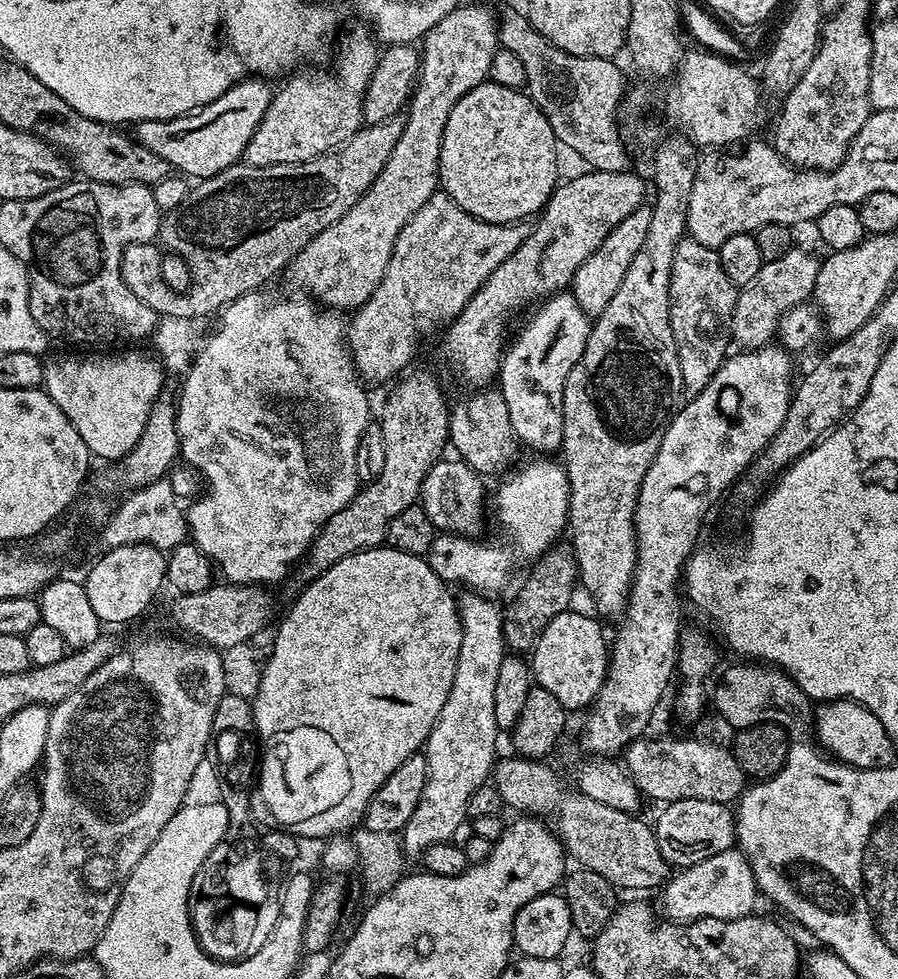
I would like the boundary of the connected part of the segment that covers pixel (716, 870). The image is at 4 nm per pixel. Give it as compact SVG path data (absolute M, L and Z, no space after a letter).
M733 846L722 854L714 854L714 858L706 858L706 862L698 862L677 871L664 885L659 896L664 903L664 912L668 915L665 917L672 922L702 918L733 920L753 915L755 908L752 907L756 900L758 901L758 889L754 874L750 870L750 862L739 847Z

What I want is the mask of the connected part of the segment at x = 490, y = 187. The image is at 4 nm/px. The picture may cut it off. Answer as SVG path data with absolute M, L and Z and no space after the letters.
M485 82L474 86L470 94L458 98L458 106L446 118L440 151L439 187L458 202L466 214L491 224L515 224L544 211L558 183L556 177L558 143L546 115L535 105L527 91Z

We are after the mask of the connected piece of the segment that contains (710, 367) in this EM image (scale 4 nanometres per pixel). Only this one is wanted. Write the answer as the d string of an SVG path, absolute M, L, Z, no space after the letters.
M685 238L678 242L674 250L674 266L670 270L670 326L676 343L678 366L682 370L682 382L685 393L689 397L696 396L714 378L729 355L730 337L732 334L732 319L736 305L738 285L726 278L726 270L722 270L719 251L710 246L702 246L702 242Z

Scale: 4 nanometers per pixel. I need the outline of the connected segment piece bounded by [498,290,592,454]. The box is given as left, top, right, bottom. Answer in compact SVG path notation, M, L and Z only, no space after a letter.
M568 290L549 296L536 310L536 317L513 340L511 337L505 347L498 387L508 403L510 426L517 441L523 447L525 444L533 448L536 451L533 453L552 454L564 437L562 390L570 370L574 370L578 358L582 358L582 350L586 350L592 324Z

